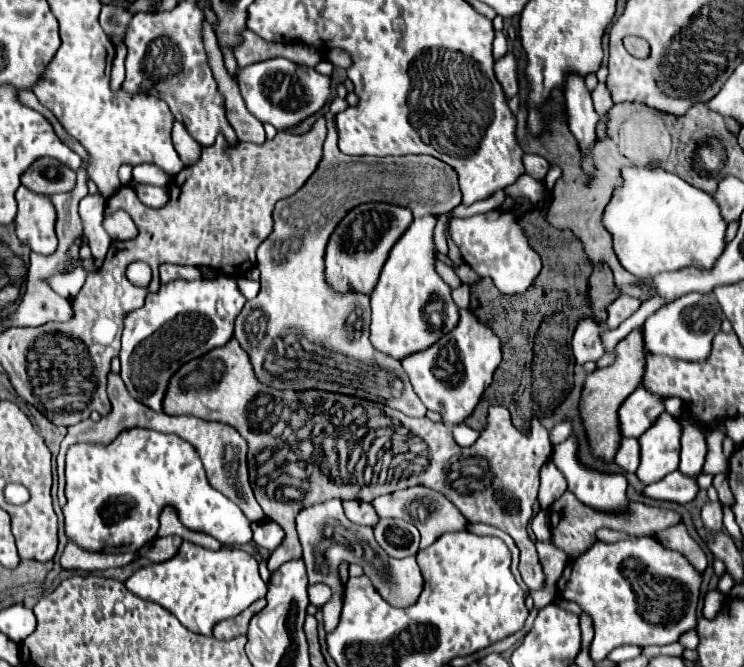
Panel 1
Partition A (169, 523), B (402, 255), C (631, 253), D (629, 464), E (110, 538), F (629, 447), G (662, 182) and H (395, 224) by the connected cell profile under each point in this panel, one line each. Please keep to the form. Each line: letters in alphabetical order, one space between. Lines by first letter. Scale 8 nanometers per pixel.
A
B
C G
D F
E
H

